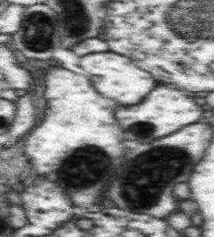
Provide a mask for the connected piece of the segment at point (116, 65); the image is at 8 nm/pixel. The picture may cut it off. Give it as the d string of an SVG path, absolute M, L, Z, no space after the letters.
M97 52L80 56L79 68L94 86L94 89L105 98L117 102L120 106L137 106L145 100L147 94L157 86L153 75L139 68L133 60L114 52Z

